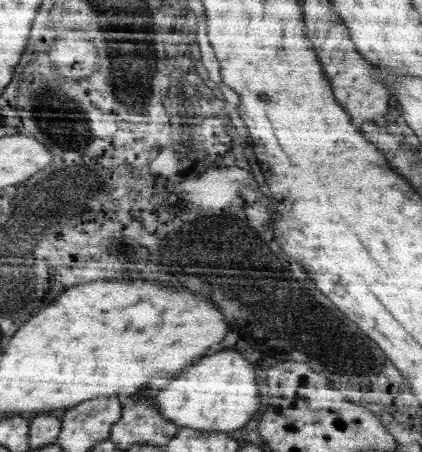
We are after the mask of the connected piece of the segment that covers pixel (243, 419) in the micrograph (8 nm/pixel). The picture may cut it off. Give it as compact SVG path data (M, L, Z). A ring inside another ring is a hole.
M218 352L190 366L182 376L172 378L168 388L160 389L154 396L154 404L165 414L166 420L172 420L179 427L232 434L232 430L242 429L256 414L256 396L258 388L250 362L246 362L238 352Z

